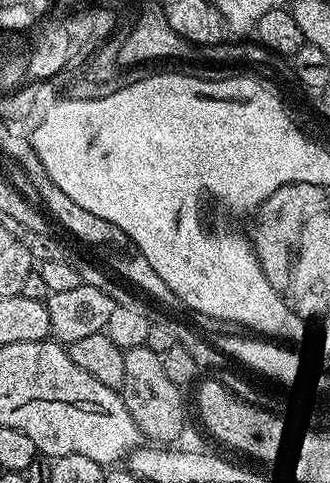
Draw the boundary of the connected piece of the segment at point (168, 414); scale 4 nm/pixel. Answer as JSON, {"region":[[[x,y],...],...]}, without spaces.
{"region":[[[134,346],[123,353],[124,374],[120,383],[120,393],[128,416],[142,433],[143,439],[154,444],[174,444],[186,430],[186,402],[182,399],[183,387],[178,382],[168,380],[162,367],[162,359],[147,346]]]}

